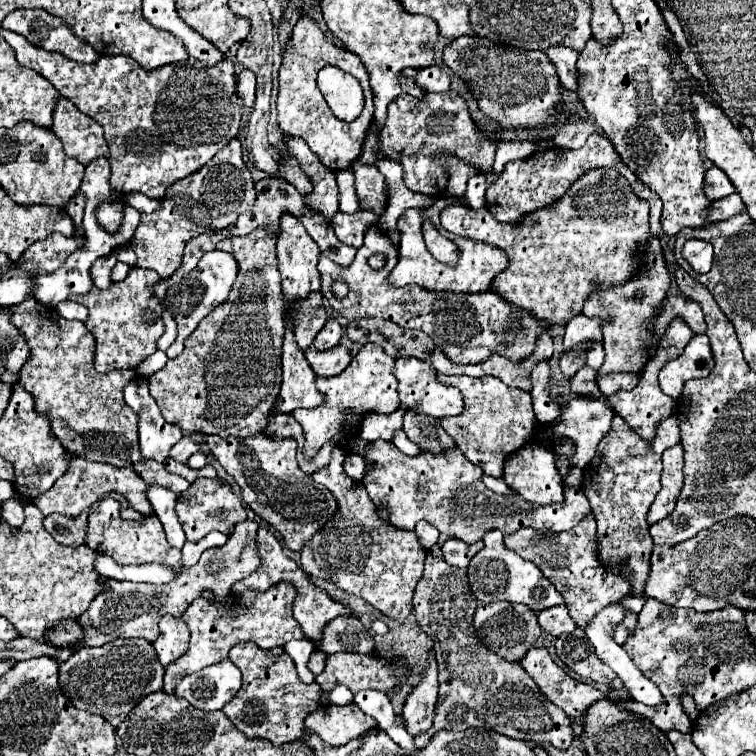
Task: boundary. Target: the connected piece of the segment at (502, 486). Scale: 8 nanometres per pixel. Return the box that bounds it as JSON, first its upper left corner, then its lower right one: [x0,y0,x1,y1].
[482,476,516,494]

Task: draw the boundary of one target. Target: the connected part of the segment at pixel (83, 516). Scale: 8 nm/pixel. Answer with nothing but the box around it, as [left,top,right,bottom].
[44,512,88,546]

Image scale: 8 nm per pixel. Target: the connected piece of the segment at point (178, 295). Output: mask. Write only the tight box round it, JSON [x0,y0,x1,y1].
[164,250,236,358]

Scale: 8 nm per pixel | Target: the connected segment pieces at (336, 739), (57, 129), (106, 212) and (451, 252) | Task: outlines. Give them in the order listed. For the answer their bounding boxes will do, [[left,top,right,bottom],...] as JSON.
[[306,704,376,746],[52,98,110,166],[96,206,122,232],[422,220,458,266]]

